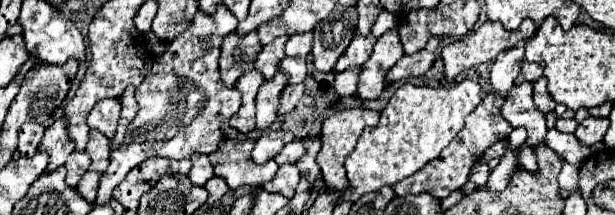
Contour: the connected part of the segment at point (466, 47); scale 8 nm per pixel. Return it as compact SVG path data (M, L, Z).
M524 19L522 25L514 31L506 31L500 23L492 23L492 21L486 21L478 31L474 31L472 35L468 37L462 37L446 47L442 47L442 61L444 61L444 75L448 81L454 81L462 71L470 69L470 67L476 67L476 65L482 65L482 63L488 63L488 61L494 61L498 53L502 51L508 51L510 47L514 47L516 43L524 41L524 39L530 39L532 35L536 33L536 25L532 19Z

